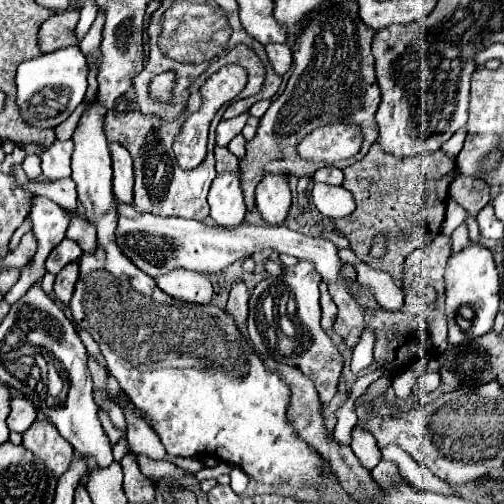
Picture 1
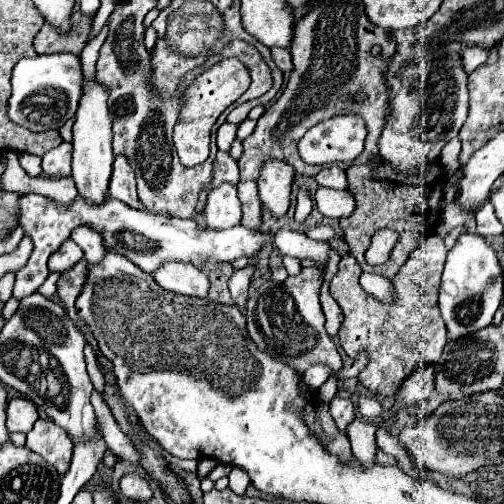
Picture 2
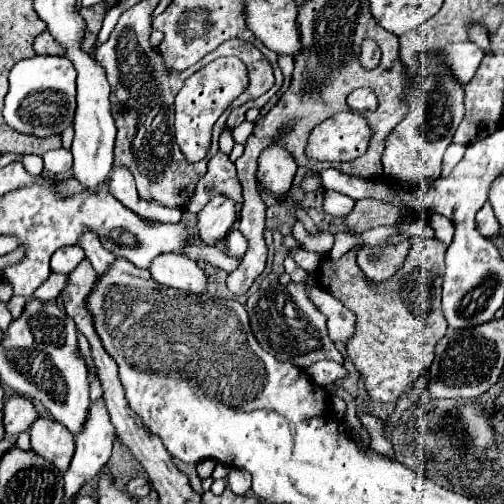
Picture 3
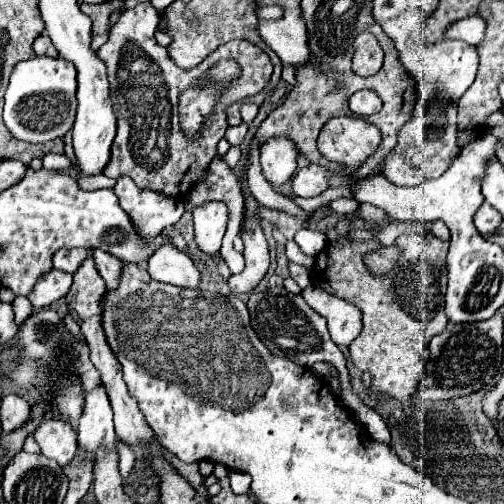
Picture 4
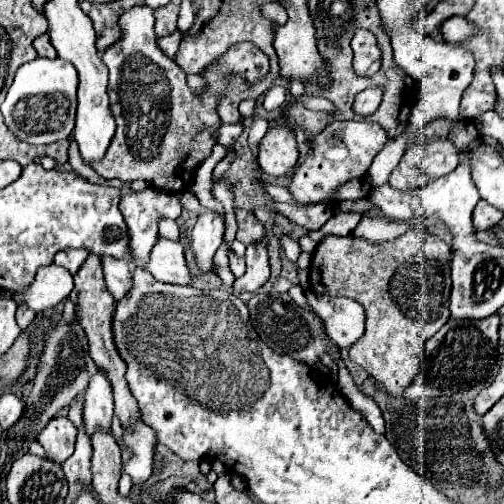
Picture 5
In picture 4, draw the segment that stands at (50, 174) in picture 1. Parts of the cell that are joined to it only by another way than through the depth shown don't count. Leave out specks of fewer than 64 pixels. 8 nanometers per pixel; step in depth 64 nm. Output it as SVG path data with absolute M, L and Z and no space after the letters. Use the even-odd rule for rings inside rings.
M46 154L44 158L44 168L46 170L54 170L54 172L62 172L62 170L68 170L72 166L70 158L66 154Z

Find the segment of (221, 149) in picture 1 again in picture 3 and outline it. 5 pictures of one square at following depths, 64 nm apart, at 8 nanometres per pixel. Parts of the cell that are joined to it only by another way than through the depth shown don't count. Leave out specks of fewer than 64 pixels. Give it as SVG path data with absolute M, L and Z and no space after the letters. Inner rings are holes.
M218 152L210 164L208 164L208 174L198 182L194 200L190 202L190 212L198 214L200 208L214 196L214 194L228 194L236 200L236 204L242 202L240 198L240 182L236 176L236 166L230 162L228 154Z

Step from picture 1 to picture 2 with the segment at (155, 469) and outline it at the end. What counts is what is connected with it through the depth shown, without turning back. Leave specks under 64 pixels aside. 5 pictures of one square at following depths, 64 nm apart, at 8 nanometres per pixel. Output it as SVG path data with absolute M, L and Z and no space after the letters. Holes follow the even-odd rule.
M98 392L92 394L92 406L96 410L96 418L102 429L103 438L108 444L108 448L120 456L122 460L132 462L135 467L141 466L140 452L136 452L136 448L132 448L130 440L126 438L126 434L122 432L120 426L116 426L116 418L112 416L112 412L108 410L108 406L102 402L102 396Z

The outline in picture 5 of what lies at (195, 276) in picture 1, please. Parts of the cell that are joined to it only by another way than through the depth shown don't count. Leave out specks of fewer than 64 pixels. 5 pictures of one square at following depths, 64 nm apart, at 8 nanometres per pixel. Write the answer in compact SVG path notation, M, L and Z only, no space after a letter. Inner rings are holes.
M158 238L150 252L150 262L146 270L160 282L178 286L186 286L192 282L192 274L180 242Z

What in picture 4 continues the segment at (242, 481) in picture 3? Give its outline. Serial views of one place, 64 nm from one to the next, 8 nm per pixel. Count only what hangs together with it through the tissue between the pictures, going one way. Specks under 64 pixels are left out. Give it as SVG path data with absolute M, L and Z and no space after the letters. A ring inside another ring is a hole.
M230 470L228 478L230 478L230 486L236 494L248 494L250 492L250 476L248 474Z

